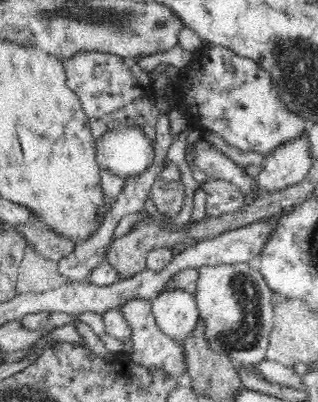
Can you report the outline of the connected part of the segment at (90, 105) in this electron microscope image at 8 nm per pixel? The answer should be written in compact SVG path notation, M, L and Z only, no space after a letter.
M91 50L76 53L62 64L69 89L79 96L84 112L91 120L103 118L139 99L154 96L151 77L132 57Z

